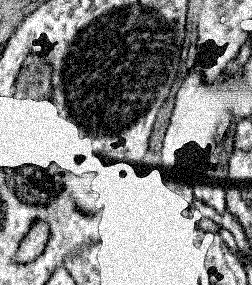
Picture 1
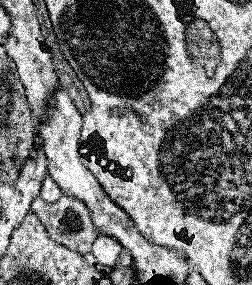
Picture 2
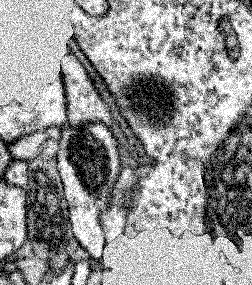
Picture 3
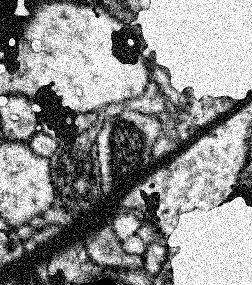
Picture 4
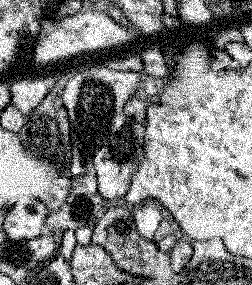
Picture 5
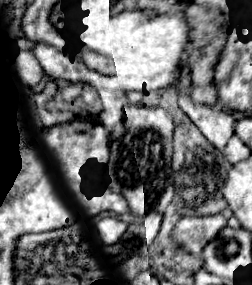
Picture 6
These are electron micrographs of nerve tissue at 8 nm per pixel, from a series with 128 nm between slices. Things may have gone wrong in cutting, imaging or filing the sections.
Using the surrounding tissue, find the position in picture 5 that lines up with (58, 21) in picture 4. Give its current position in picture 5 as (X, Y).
(29, 32)

